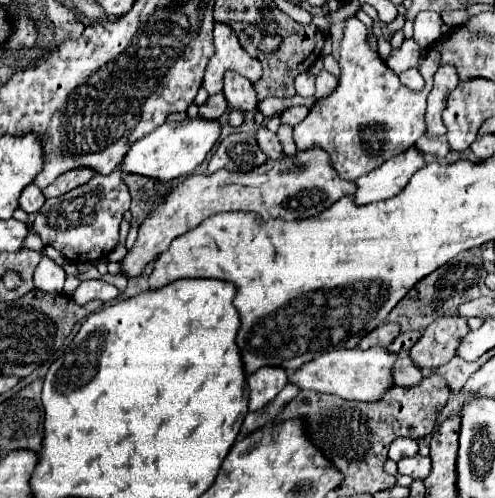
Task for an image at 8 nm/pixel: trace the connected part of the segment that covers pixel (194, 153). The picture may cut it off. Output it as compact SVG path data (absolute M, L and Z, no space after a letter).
M197 116L197 118L185 118L183 122L167 122L155 128L151 134L139 138L131 146L131 150L123 158L123 170L143 176L153 176L163 182L191 174L205 160L209 150L215 146L219 134L221 134L219 120L207 120Z

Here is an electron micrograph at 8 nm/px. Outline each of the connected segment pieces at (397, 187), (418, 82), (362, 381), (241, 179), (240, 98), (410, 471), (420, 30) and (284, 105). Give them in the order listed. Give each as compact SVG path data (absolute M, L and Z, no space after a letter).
M411 146L411 150L405 150L403 154L397 154L395 158L389 158L383 166L371 170L371 174L361 176L357 182L355 202L357 204L369 204L377 200L387 200L399 194L411 176L425 164L423 154Z
M409 68L409 70L405 70L401 76L401 82L407 86L407 88L411 88L411 90L421 90L423 88L423 76L419 74L419 70L417 68Z
M373 346L367 350L339 348L339 350L331 350L327 354L321 354L319 358L303 364L299 370L289 374L289 382L297 384L303 390L337 394L347 400L375 402L393 386L391 368L395 366L395 358L399 358L399 352L391 352L389 348L383 348L383 346Z
M313 146L313 150L297 150L295 156L283 154L283 158L267 160L263 166L257 166L257 170L249 172L219 170L207 176L193 174L187 180L183 180L177 188L173 188L165 202L157 210L153 210L149 218L141 224L135 246L123 258L123 272L127 276L139 276L143 266L155 260L161 252L165 252L177 236L193 230L217 212L251 210L267 220L297 220L315 216L329 208L333 202L337 202L341 196L353 192L355 182L343 182L343 178L335 174L329 154L325 150L319 150L319 146Z
M227 72L223 76L223 94L231 108L237 108L243 112L255 110L255 104L257 104L255 90L253 90L251 82L247 78L243 78L241 74Z
M423 456L403 458L397 462L397 466L399 466L399 474L407 474L417 480L423 480L427 478L427 474L431 474L431 458L423 458Z
M419 12L415 18L415 40L427 48L431 42L435 42L439 38L439 30L441 30L441 16L437 12Z
M291 96L291 98L265 98L263 102L259 102L257 110L265 114L265 118L271 118L275 114L281 114L283 110L291 108L291 106L299 106L301 104L301 96Z

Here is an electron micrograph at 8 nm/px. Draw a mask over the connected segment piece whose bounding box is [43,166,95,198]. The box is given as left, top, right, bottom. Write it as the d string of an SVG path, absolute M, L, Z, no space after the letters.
M87 166L75 168L75 170L71 170L71 172L61 174L51 186L47 186L47 188L43 190L43 194L45 194L45 198L61 196L61 194L65 194L65 192L69 192L69 190L73 190L73 188L85 184L85 182L89 182L94 174L95 172L91 170L91 168L87 168Z

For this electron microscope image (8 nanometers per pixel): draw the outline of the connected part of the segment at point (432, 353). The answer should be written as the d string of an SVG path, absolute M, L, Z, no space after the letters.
M443 316L423 330L419 342L411 348L413 362L423 370L433 370L455 356L459 342L467 336L469 324L461 316Z

